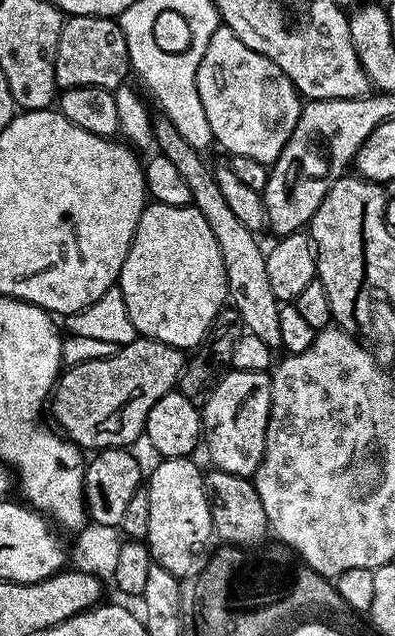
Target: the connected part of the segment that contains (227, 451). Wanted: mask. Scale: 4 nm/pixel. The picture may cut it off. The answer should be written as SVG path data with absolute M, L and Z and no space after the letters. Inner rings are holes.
M228 369L219 382L211 389L211 394L201 406L201 438L211 457L210 465L217 470L224 470L242 478L251 478L263 459L267 445L267 425L271 415L271 375L266 370L261 372L241 372Z

